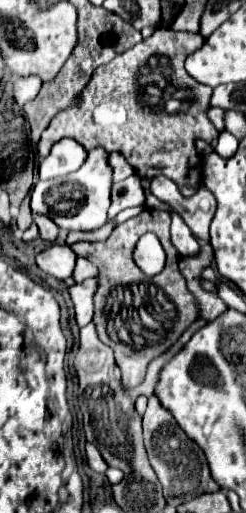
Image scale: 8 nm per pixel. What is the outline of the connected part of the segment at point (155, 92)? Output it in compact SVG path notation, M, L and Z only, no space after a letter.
M157 27L155 33L153 33L149 39L143 39L141 43L137 43L135 47L131 47L129 51L117 55L111 63L97 67L97 69L93 71L91 81L89 81L89 83L85 85L85 89L75 97L75 101L73 101L67 109L61 109L61 111L51 119L49 127L43 131L41 141L39 141L39 159L45 159L45 157L47 157L49 149L55 145L57 139L63 139L63 137L69 135L69 137L73 137L75 141L79 141L85 149L105 147L109 153L111 153L111 151L119 151L119 153L123 153L123 155L127 157L127 161L137 169L139 175L167 175L169 179L177 181L179 187L181 187L181 185L199 185L199 181L201 181L201 157L199 157L197 151L195 151L195 139L213 141L213 139L217 139L219 131L213 127L213 123L211 123L209 117L207 117L207 111L209 111L209 107L211 107L209 101L211 101L211 93L213 93L213 89L207 87L207 85L203 85L203 83L199 83L199 81L195 81L195 79L185 71L183 63L185 63L187 55L191 55L193 51L197 51L203 43L205 43L205 37L203 37L201 33L187 33L187 31L173 31L171 27Z

